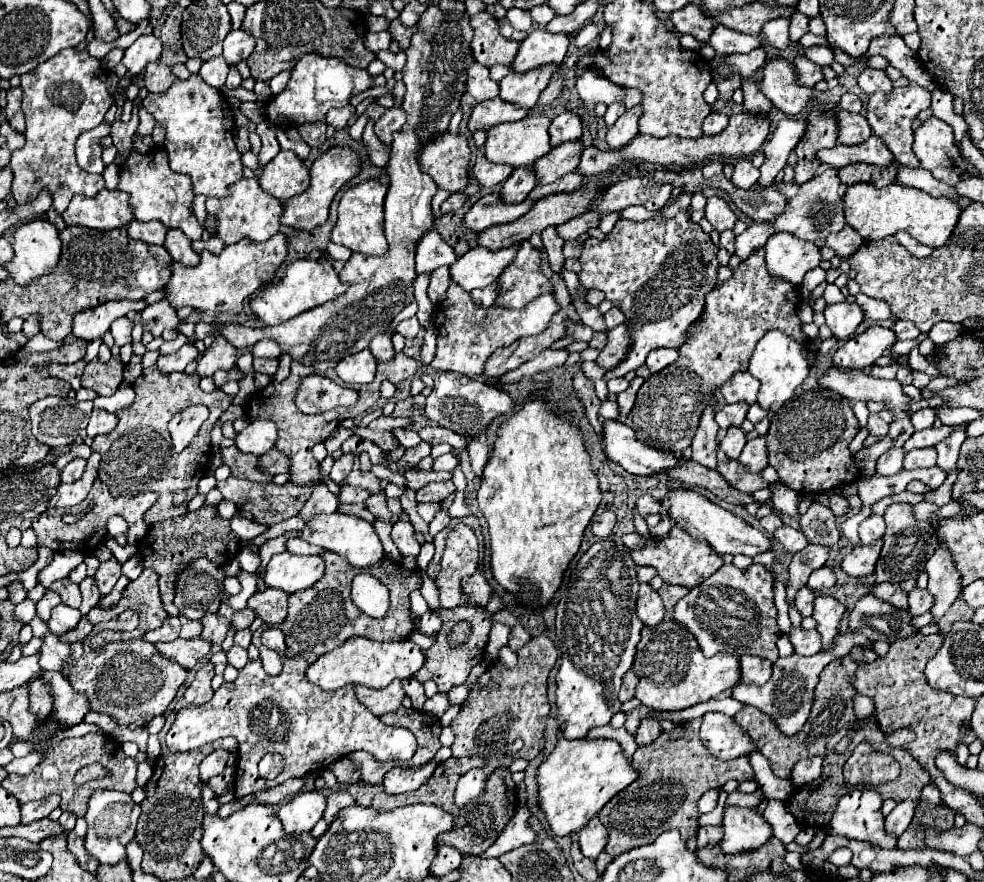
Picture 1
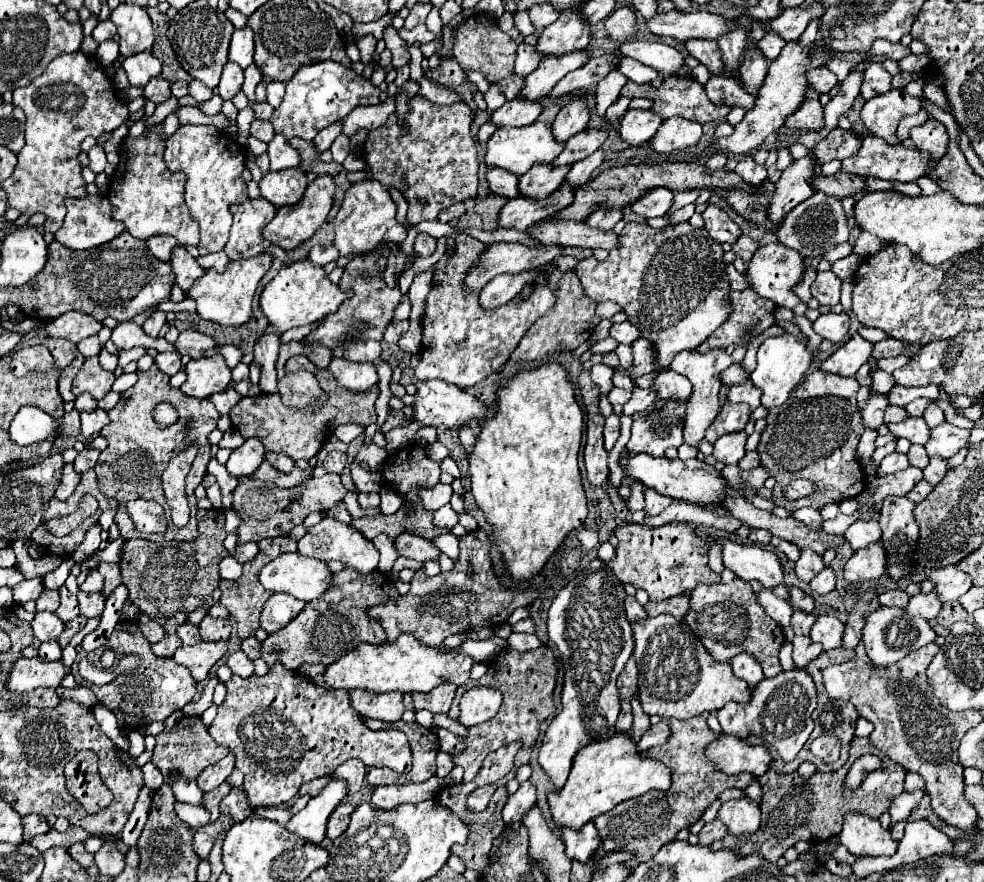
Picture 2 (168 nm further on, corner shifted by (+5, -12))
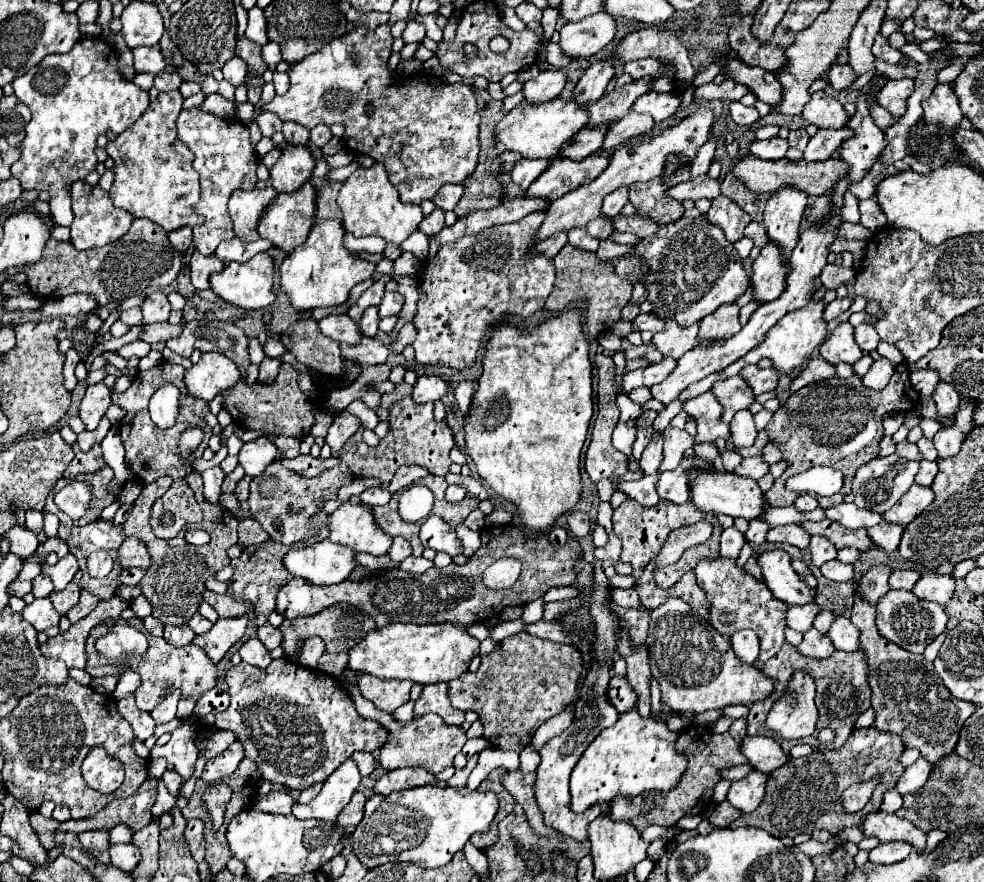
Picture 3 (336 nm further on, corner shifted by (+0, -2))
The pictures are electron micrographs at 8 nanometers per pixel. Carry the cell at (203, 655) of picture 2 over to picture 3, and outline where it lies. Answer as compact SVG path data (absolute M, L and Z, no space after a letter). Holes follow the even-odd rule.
M239 616L239 618L219 618L207 634L195 636L193 644L197 644L199 648L203 648L211 656L211 660L217 664L227 654L227 650L235 642L241 640L241 636L247 630L247 622L249 622L247 616Z

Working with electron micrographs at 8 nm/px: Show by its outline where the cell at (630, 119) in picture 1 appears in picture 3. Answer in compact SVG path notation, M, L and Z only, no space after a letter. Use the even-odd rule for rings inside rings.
M671 90L667 94L647 92L647 94L639 96L639 100L635 100L633 110L647 112L653 116L655 122L661 122L661 120L667 120L671 114L675 114L679 104L681 104L681 92L677 92L677 90Z

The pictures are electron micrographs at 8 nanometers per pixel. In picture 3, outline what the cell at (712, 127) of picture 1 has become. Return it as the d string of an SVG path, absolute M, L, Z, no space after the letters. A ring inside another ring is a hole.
M731 102L729 110L731 110L731 118L733 118L735 124L745 126L745 124L753 124L753 122L759 120L759 112L755 108L743 106L741 102Z

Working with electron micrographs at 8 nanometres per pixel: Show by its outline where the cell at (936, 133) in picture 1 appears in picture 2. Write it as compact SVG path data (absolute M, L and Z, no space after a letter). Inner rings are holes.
M928 120L918 128L910 130L910 138L916 146L916 150L928 154L928 174L934 172L934 166L938 164L938 158L942 158L948 150L948 132L942 122Z

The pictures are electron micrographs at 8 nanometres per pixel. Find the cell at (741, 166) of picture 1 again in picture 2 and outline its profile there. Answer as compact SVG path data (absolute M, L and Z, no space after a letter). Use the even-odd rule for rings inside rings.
M752 158L740 160L734 168L734 172L748 184L748 186L760 186L762 180L766 180L766 168L758 166Z

